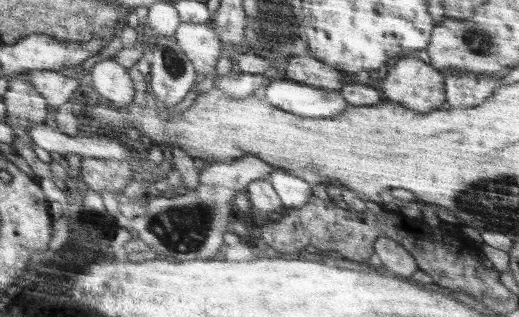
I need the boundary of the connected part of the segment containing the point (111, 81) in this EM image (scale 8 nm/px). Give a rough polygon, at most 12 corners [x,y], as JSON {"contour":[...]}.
{"contour":[[114,59],[90,71],[93,88],[116,107],[135,93],[128,71]]}

